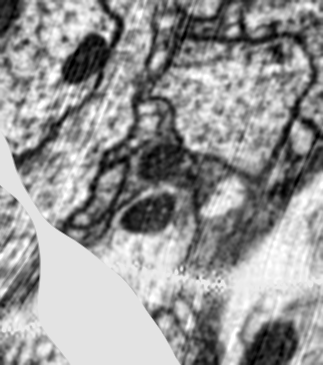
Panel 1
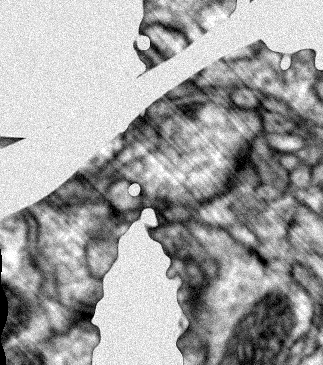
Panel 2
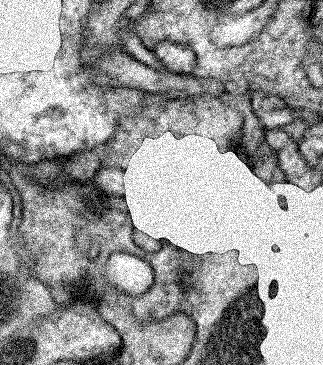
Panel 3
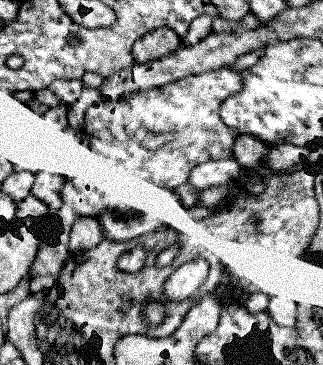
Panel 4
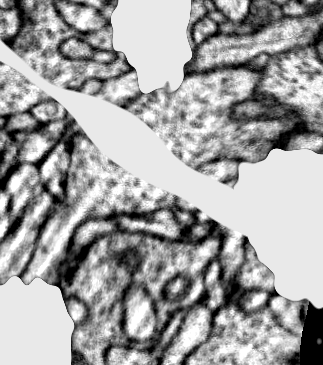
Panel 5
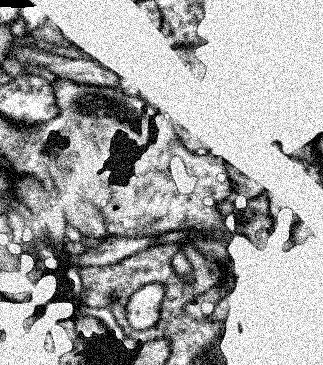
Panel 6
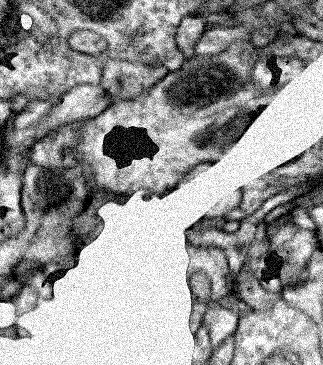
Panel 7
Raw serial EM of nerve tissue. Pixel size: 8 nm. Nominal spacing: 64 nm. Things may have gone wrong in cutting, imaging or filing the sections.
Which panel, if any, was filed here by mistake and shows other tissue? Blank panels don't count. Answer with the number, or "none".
1

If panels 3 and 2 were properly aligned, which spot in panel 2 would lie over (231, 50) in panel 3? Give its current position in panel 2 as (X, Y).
(239, 64)

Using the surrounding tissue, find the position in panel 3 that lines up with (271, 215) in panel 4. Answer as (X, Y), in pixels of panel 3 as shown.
(63, 235)

